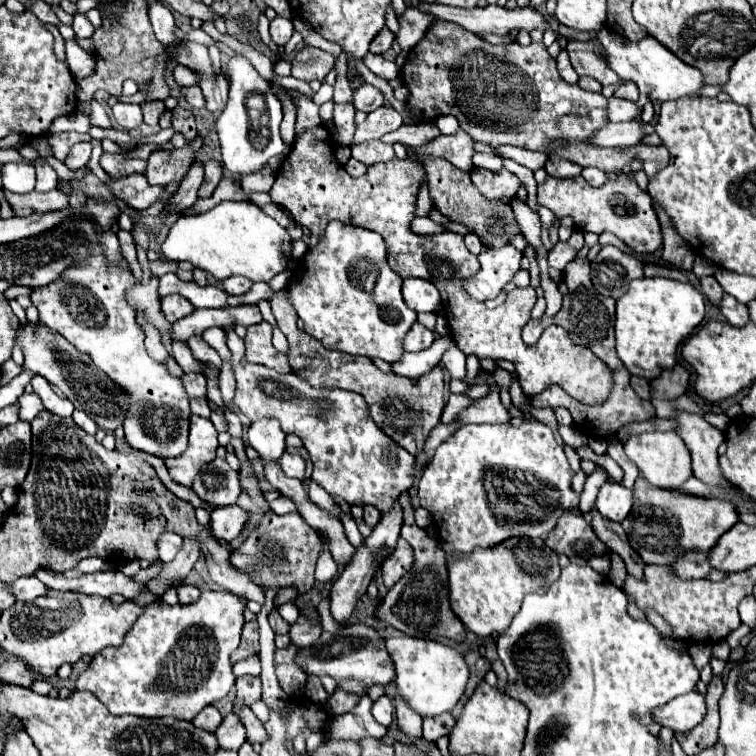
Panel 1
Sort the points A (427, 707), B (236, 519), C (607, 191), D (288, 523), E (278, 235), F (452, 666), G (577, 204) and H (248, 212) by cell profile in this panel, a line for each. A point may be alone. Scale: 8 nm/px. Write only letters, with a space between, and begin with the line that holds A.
A F
B
C G
D
E H

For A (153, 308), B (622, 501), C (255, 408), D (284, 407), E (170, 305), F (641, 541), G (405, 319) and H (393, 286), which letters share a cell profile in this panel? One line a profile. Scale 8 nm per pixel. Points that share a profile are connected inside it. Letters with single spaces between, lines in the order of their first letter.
A
B
C D
E
F
G H

